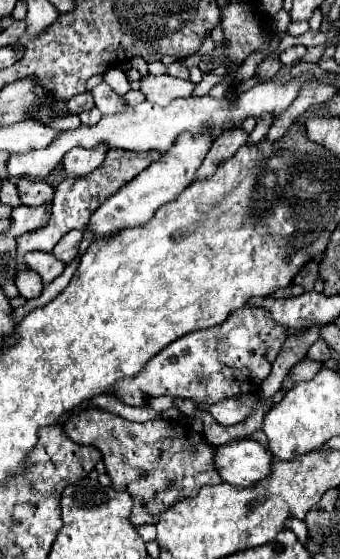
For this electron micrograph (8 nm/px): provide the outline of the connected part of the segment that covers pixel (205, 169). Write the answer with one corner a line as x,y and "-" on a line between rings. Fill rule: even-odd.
235,127
231,131
223,131
215,139
211,151
207,153
207,159
203,161
203,165
199,167
199,171
197,171
195,177
207,177
207,175
211,175
217,169
217,163
223,163
223,159
229,159
241,145
245,145
247,137
249,135
241,127

